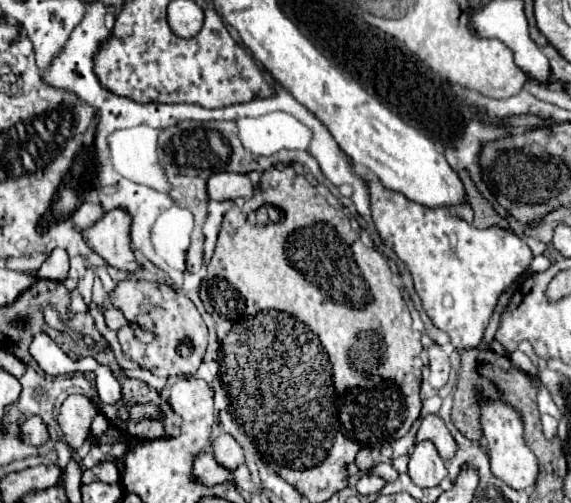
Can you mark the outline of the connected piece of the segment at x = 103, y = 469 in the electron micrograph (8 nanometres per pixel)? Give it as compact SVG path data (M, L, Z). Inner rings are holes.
M112 461L98 463L96 467L92 467L92 473L94 473L100 481L104 481L104 483L118 483L118 481L120 481L118 467L116 467L116 463L112 463Z

